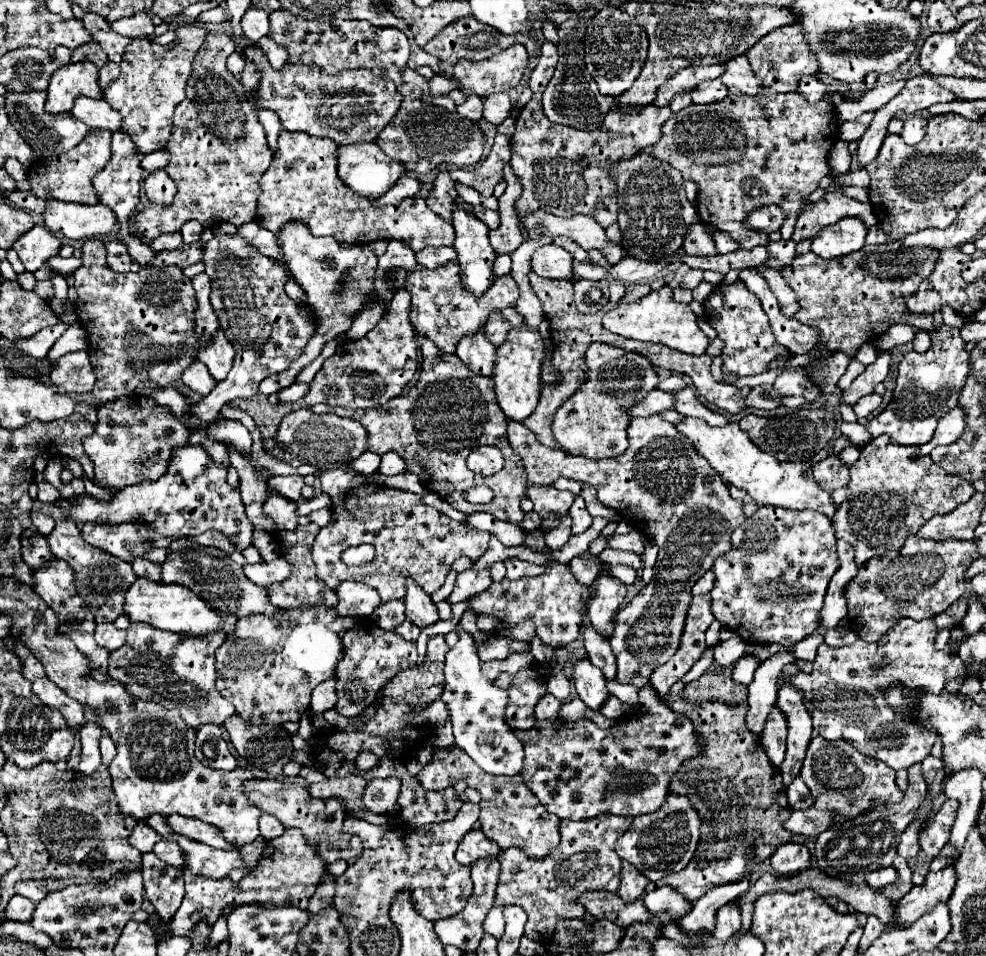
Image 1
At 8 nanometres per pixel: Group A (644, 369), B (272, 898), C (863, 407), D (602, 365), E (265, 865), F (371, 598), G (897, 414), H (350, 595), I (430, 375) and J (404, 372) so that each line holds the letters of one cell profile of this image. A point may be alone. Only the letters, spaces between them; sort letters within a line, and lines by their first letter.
A D
B E
C
F H
G
I
J

